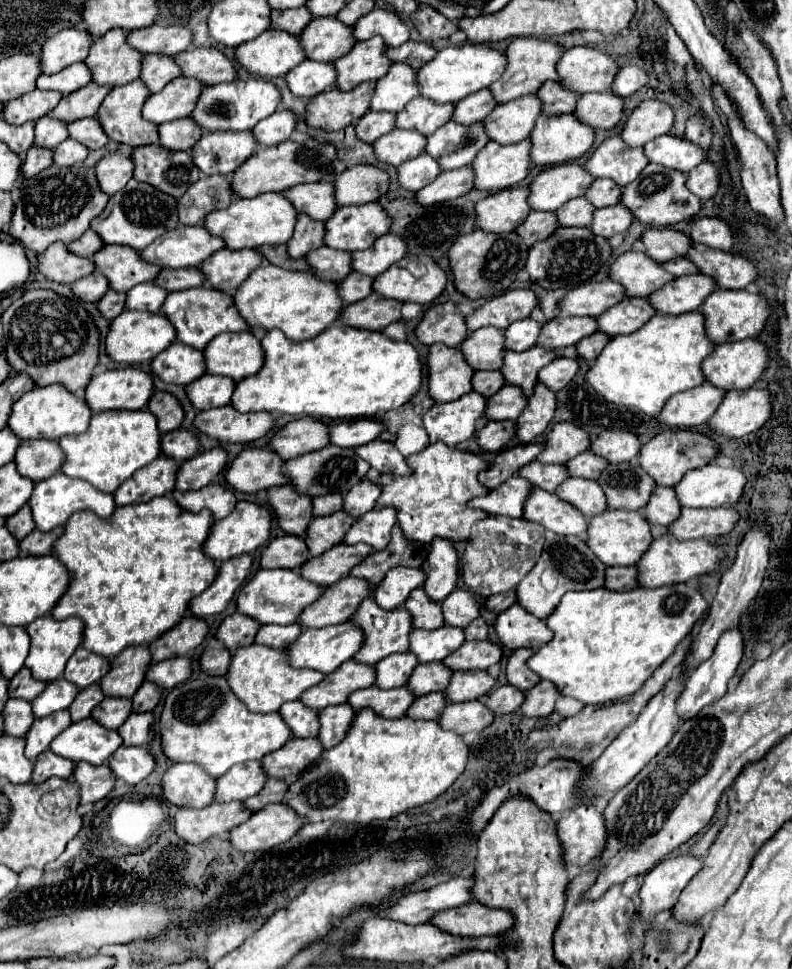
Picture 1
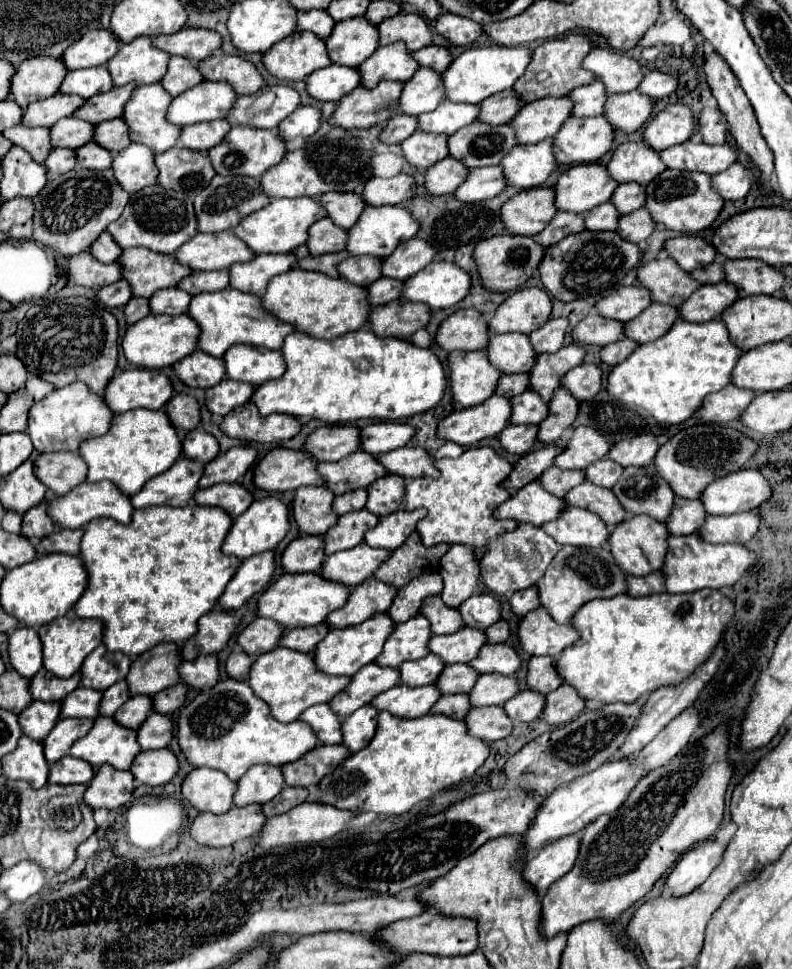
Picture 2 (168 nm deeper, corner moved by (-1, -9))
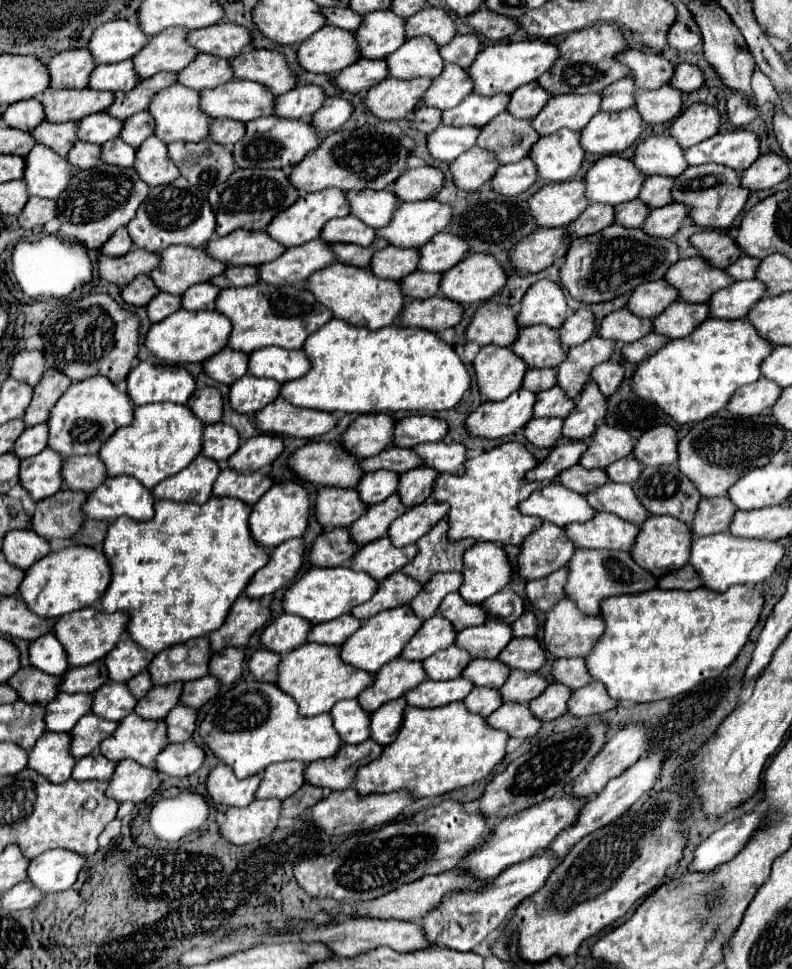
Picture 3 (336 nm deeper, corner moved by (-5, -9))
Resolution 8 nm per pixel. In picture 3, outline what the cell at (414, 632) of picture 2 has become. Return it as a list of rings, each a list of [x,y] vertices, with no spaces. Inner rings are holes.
[[[435,614],[429,620],[425,620],[419,632],[407,642],[407,648],[403,648],[401,658],[425,660],[431,654],[449,648],[453,642],[455,642],[455,630],[451,628],[451,622]]]

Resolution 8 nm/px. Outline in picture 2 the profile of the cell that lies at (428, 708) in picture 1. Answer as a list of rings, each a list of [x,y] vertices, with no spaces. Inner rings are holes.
[[[447,694],[447,696],[443,696],[443,698],[431,708],[431,712],[447,714],[447,716],[453,716],[455,720],[465,720],[465,716],[467,716],[469,710],[471,710],[469,694]]]

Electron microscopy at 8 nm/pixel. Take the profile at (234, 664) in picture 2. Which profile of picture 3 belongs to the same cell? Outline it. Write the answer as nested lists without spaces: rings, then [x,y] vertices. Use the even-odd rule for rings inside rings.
[[[257,650],[247,660],[249,672],[253,674],[255,680],[261,680],[261,682],[277,680],[277,664],[279,664],[279,654],[269,650]]]

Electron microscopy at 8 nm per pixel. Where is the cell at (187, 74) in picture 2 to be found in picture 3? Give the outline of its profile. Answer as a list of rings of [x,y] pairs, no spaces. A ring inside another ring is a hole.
[[[199,54],[195,60],[179,72],[177,82],[191,88],[191,90],[205,90],[205,88],[215,88],[233,78],[229,60],[215,58],[209,54]]]

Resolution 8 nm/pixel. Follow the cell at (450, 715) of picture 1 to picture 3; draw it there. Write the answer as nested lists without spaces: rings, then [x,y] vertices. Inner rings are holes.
[[[513,702],[513,704],[499,706],[487,718],[487,724],[491,724],[491,728],[499,728],[499,730],[507,732],[511,738],[527,738],[539,730],[541,720],[533,718],[527,704]]]

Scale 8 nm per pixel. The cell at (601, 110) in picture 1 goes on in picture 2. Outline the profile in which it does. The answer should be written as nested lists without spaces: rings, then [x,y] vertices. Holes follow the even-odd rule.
[[[635,90],[625,94],[613,94],[605,104],[605,118],[615,124],[615,130],[635,132],[653,116],[655,98]]]

